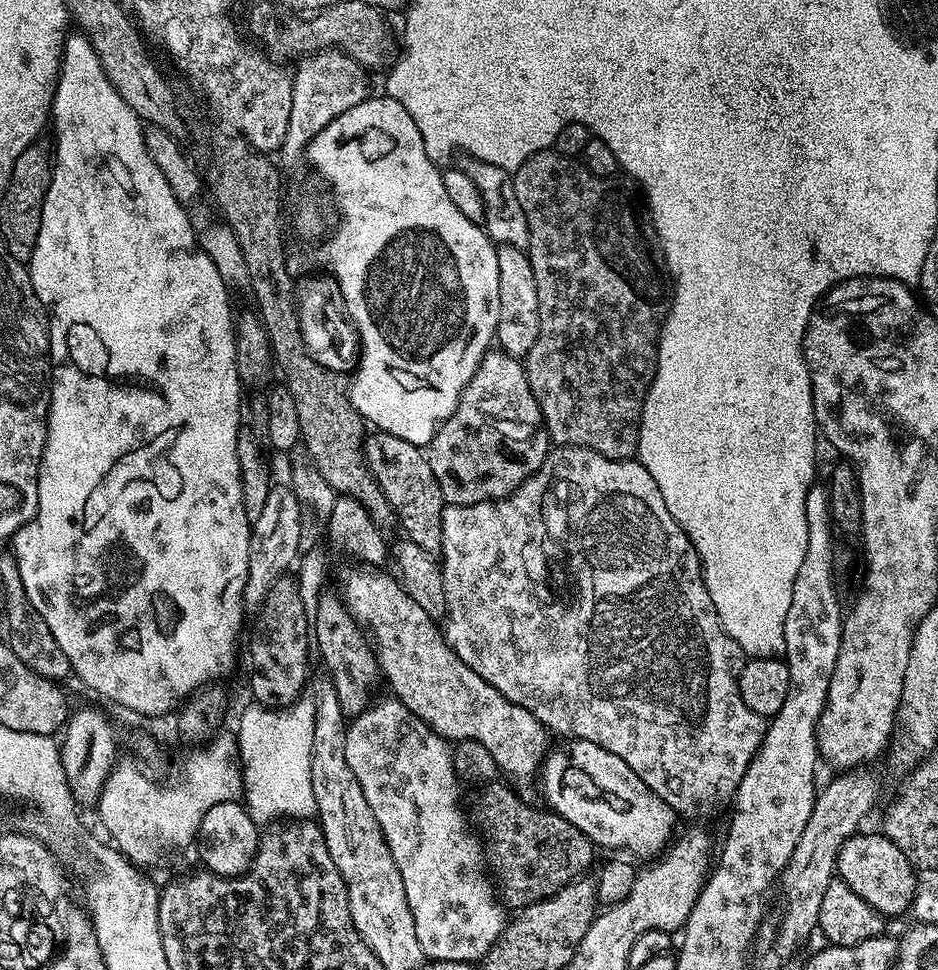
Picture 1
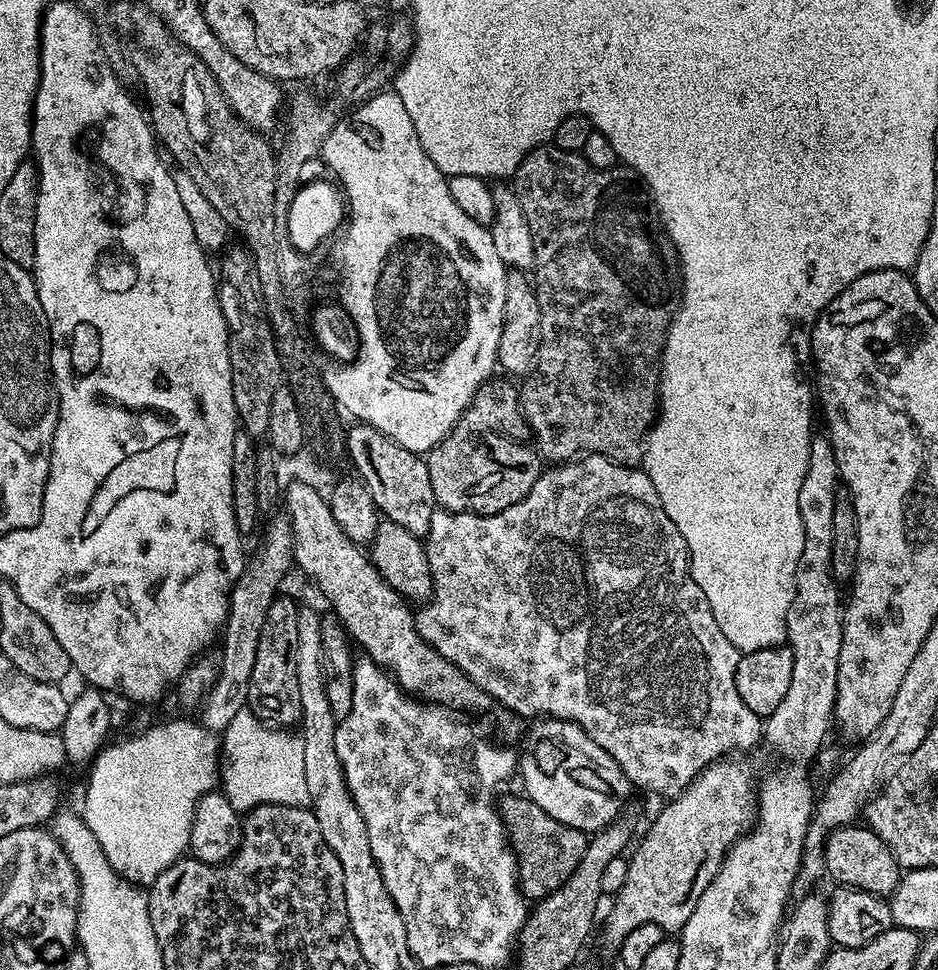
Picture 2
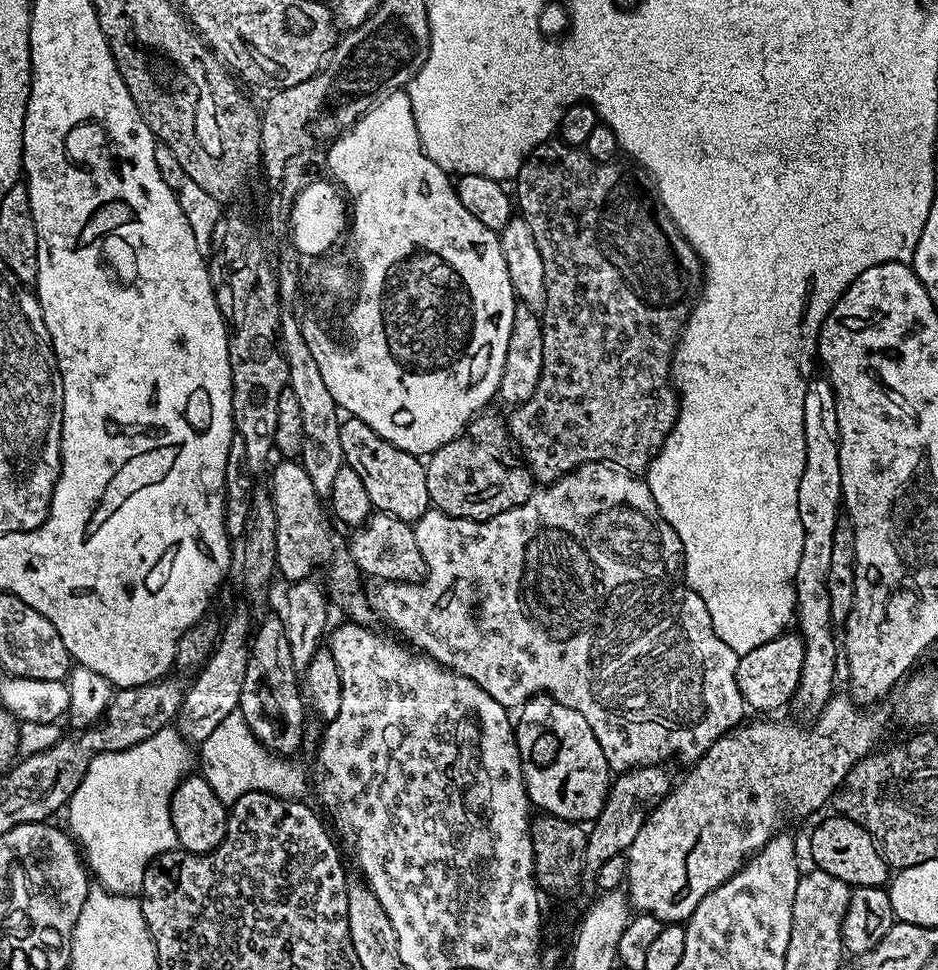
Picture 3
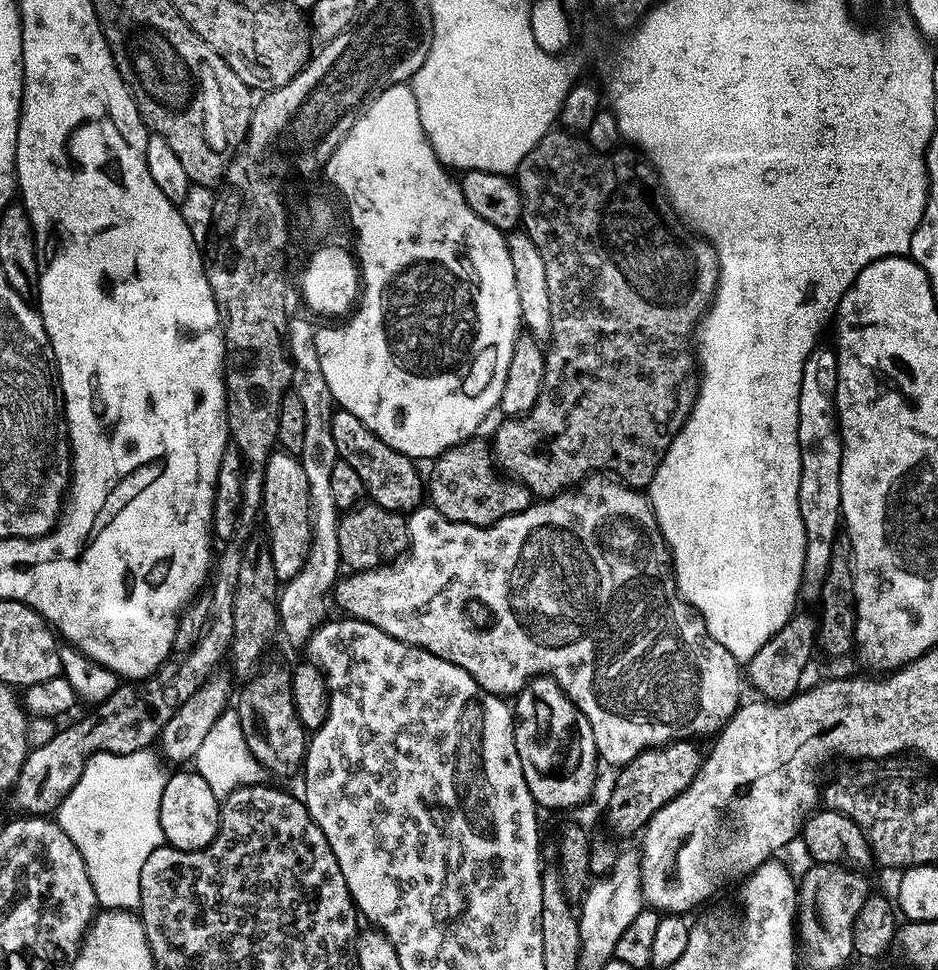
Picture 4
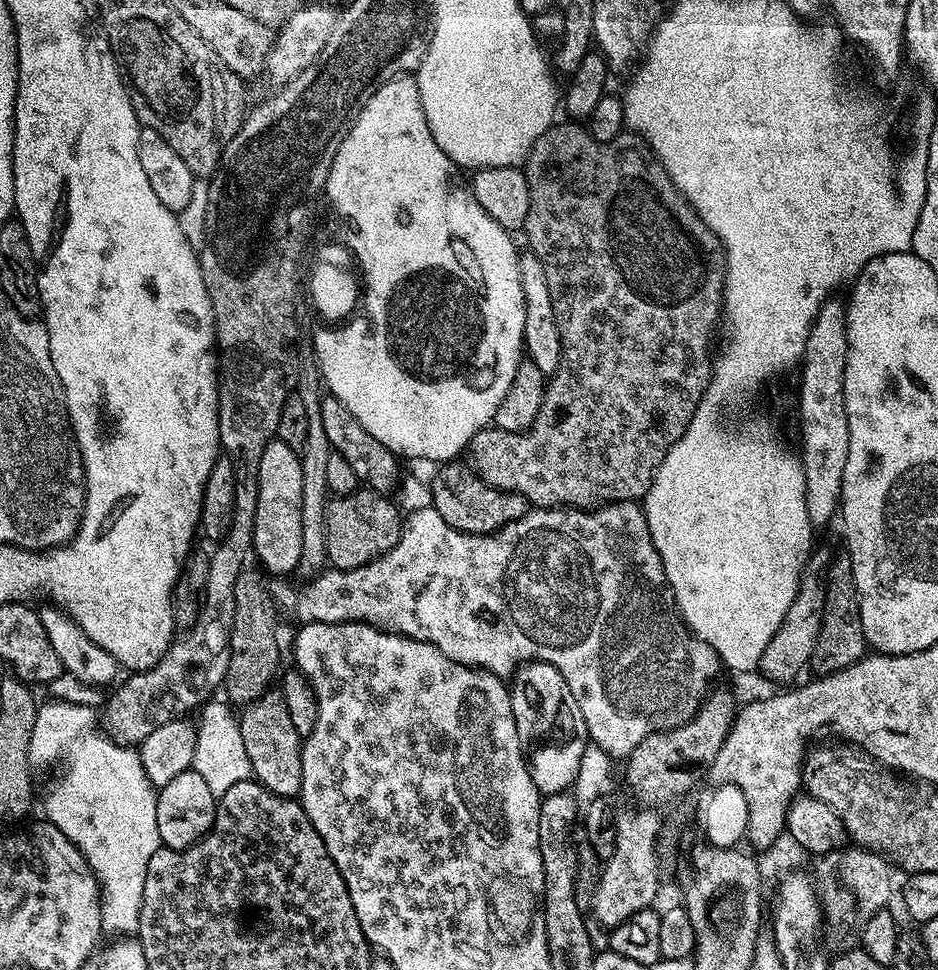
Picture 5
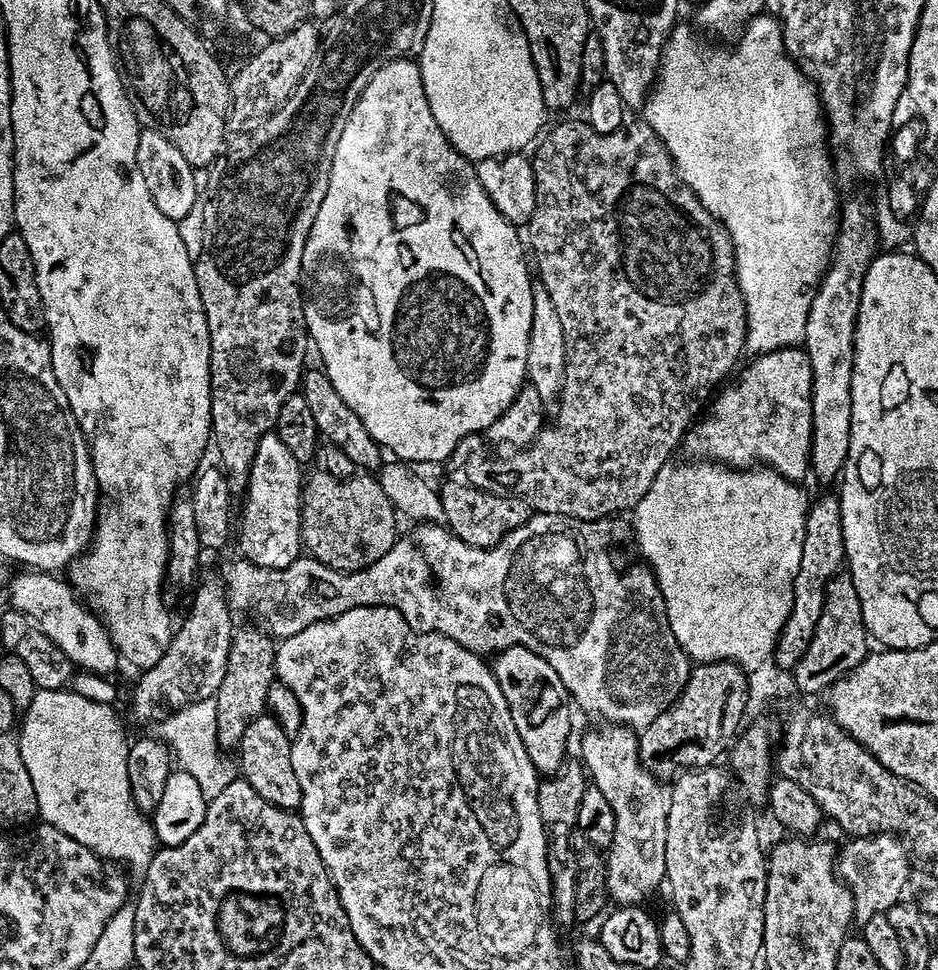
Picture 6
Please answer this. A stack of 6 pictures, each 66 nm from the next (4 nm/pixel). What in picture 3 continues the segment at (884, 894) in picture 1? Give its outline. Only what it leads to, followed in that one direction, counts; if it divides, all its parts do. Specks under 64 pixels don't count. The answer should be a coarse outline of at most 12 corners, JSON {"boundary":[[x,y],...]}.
{"boundary":[[831,814],[812,832],[817,869],[884,888],[890,865],[863,824]]}

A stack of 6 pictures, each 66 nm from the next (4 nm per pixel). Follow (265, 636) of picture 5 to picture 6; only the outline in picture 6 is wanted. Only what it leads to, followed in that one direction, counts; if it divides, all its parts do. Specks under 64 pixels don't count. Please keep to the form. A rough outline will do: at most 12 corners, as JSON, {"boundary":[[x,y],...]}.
{"boundary":[[237,627],[216,701],[216,738],[239,749],[276,679],[273,637]]}

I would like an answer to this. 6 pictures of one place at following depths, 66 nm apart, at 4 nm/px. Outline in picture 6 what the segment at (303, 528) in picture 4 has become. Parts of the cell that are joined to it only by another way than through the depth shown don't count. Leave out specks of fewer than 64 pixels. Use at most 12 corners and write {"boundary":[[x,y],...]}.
{"boundary":[[275,431],[258,442],[238,512],[239,555],[301,555],[302,466]]}

